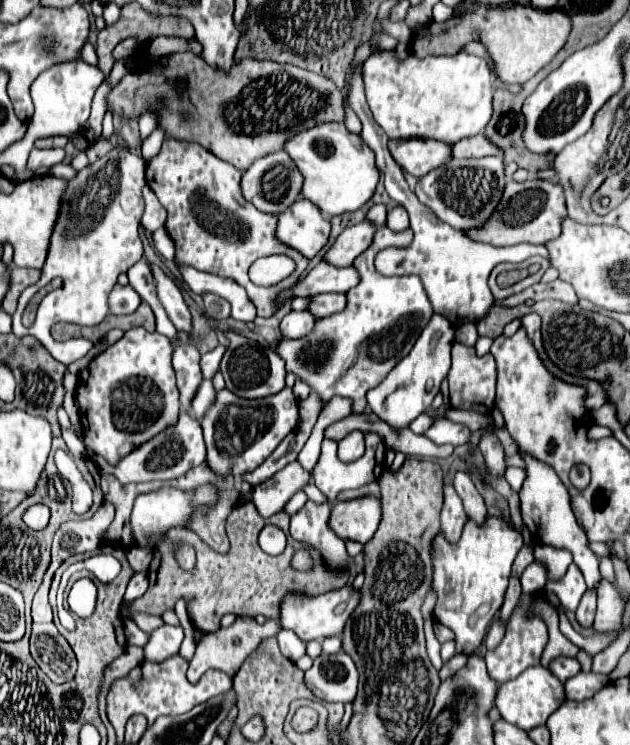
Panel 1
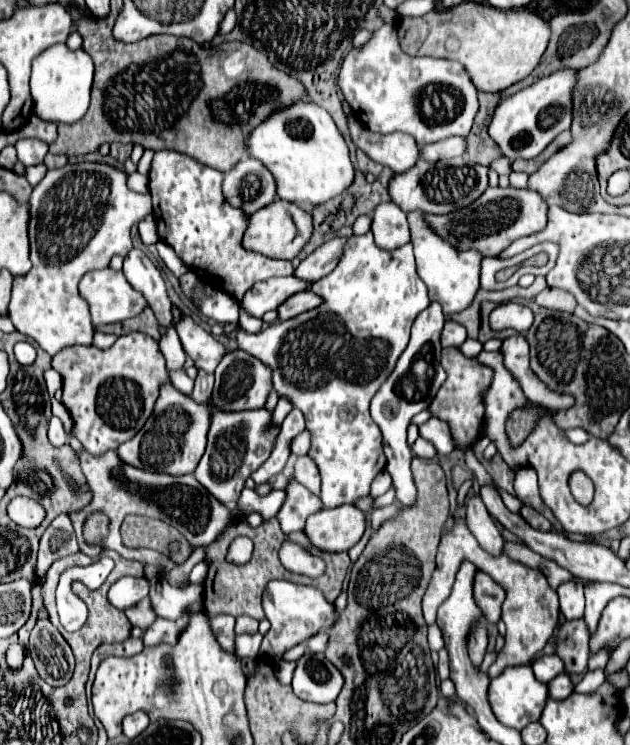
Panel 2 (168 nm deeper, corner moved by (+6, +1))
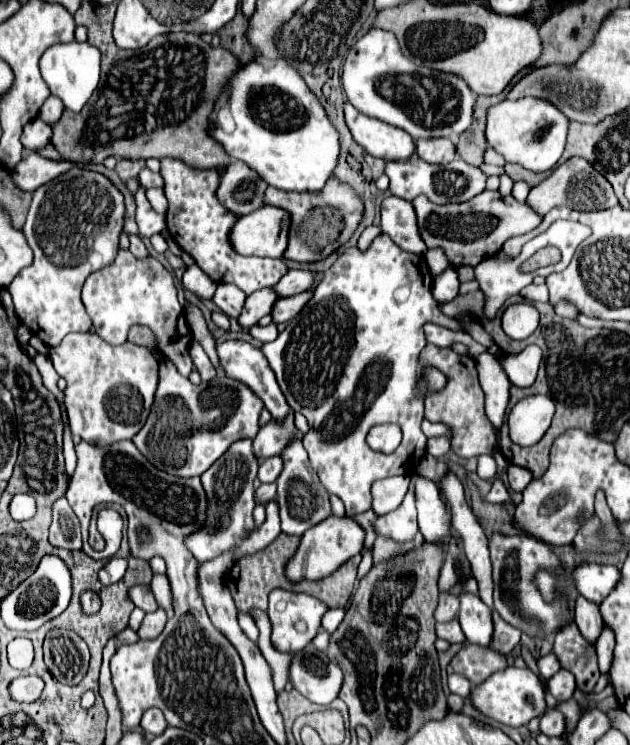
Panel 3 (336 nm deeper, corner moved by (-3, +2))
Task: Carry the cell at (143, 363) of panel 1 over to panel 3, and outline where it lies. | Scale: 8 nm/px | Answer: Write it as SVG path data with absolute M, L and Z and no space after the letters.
M69 333L57 347L49 349L49 357L59 377L67 381L63 395L73 435L79 435L91 445L109 445L121 439L131 439L145 425L145 419L155 397L159 369L159 363L153 357L151 349L133 343L113 347L105 343L97 333Z

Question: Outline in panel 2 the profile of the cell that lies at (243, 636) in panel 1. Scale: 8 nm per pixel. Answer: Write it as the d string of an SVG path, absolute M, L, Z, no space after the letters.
M238 616L234 632L236 634L256 634L258 632L258 620L254 620L250 616Z

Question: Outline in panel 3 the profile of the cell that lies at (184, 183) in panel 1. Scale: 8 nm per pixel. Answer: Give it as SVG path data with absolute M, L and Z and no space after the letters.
M163 159L161 177L165 181L163 189L169 201L167 229L179 247L195 259L213 283L233 283L251 295L257 289L273 287L287 273L281 259L243 257L231 247L229 233L237 221L237 215L229 213L215 197L215 189L219 185L219 173L215 169L195 169L177 159Z

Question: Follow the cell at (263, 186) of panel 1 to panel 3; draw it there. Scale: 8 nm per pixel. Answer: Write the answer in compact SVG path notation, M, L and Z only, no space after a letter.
M231 161L221 173L215 195L227 211L235 215L247 215L263 205L265 189L267 183L243 161Z

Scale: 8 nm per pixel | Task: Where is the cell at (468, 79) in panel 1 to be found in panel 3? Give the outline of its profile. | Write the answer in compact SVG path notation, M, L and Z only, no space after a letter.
M371 29L367 35L363 35L347 53L345 65L343 65L343 89L347 95L347 101L357 107L361 113L375 117L379 121L385 121L393 127L405 129L413 139L429 139L429 137L449 137L457 139L463 131L467 131L473 123L473 105L477 95L467 87L467 83L449 73L439 73L429 67L417 67L411 63L399 49L399 43L391 31L383 29Z

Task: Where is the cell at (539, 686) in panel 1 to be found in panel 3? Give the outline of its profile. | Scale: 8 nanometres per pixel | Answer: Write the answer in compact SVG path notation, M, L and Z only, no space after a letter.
M507 667L499 673L493 673L491 677L487 677L487 681L483 681L483 685L471 687L469 699L479 713L509 727L527 725L533 717L541 715L547 709L539 677L531 669L517 669L517 667Z

